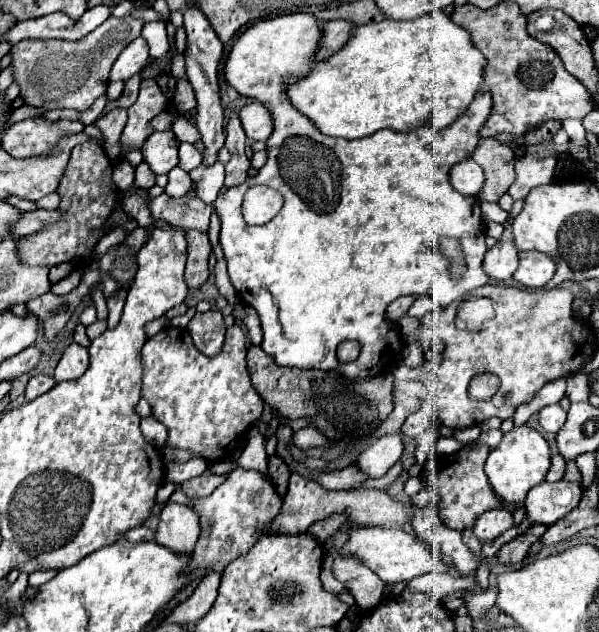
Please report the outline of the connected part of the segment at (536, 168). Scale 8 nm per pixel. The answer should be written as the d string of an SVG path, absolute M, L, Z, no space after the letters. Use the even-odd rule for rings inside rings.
M522 156L516 162L516 180L508 188L508 194L514 200L526 198L532 188L548 184L554 178L554 170L556 170L556 158L554 156L550 156L542 162L534 160L530 156Z

